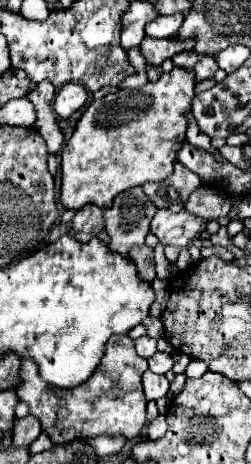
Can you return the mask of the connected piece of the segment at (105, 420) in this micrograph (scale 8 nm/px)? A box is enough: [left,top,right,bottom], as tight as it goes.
[16,335,148,443]

